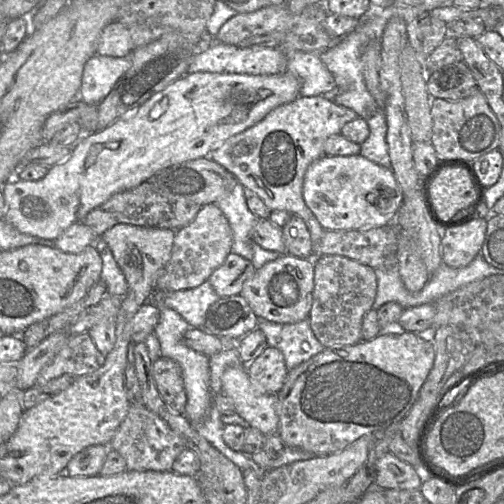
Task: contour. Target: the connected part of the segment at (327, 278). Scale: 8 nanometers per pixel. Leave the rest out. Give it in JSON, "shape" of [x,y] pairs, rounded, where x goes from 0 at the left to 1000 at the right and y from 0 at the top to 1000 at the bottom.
{"shape":[[[645,506],[637,510],[627,510],[621,516],[623,516],[623,573],[621,573],[621,597],[615,615],[613,637],[625,669],[645,690],[700,685],[704,681],[718,677],[716,655],[718,655],[720,629],[732,615],[740,613],[738,607],[748,579],[748,550],[742,534],[714,520],[708,520],[706,516],[677,506]]]}

